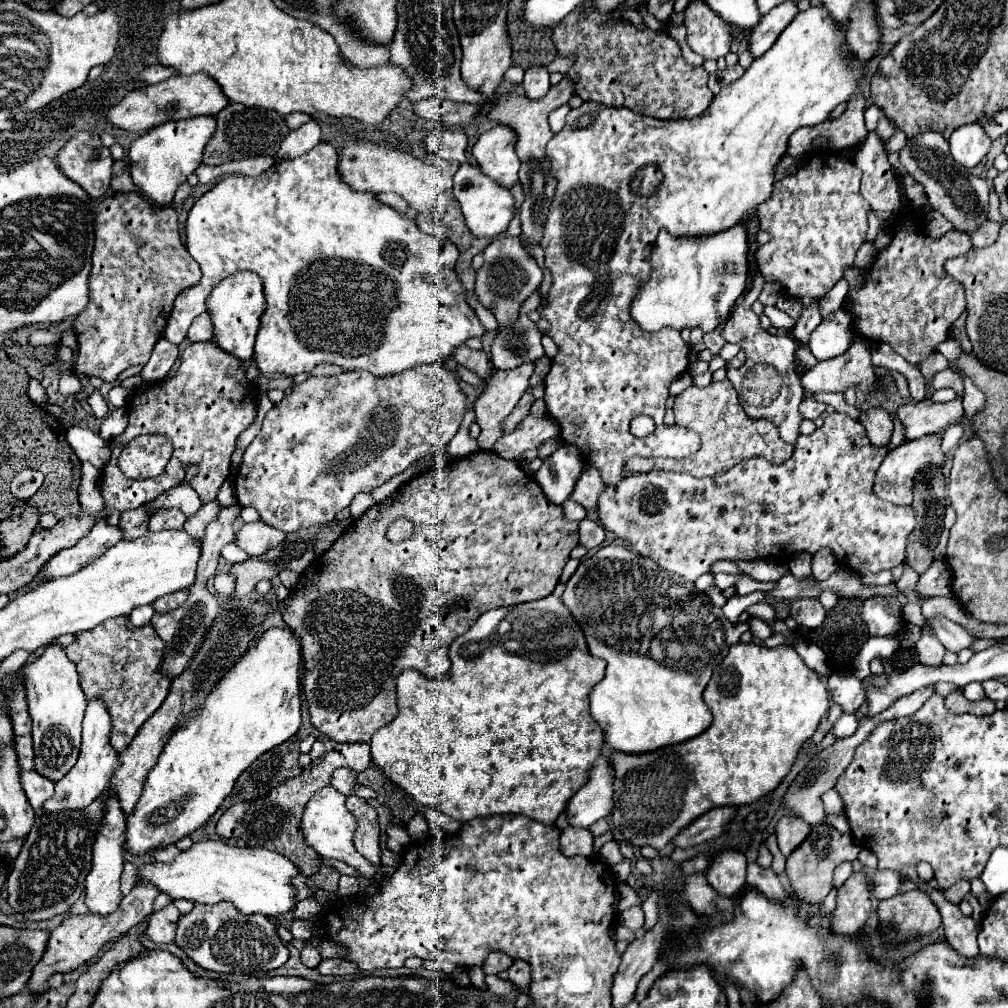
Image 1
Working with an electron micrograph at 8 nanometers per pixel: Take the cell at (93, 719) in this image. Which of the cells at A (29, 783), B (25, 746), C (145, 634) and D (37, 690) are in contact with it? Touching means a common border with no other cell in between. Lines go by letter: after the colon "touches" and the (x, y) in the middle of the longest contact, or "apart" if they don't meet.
A: touches (48, 799)
B: apart
C: touches (110, 721)
D: touches (79, 747)

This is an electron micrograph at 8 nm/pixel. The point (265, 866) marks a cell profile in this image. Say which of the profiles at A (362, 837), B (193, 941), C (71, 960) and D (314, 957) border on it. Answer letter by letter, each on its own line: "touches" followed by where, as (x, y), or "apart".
A: apart
B: touches (236, 908)
C: touches (151, 884)
D: apart

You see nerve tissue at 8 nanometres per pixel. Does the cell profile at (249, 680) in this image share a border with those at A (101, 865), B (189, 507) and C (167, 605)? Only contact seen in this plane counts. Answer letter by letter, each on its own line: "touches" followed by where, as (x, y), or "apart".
A: touches (125, 833)
B: apart
C: apart

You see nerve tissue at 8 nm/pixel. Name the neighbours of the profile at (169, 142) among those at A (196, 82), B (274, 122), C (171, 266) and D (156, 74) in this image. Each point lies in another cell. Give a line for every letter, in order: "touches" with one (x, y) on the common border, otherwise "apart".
A: touches (176, 120)
B: touches (209, 139)
C: touches (150, 200)
D: apart

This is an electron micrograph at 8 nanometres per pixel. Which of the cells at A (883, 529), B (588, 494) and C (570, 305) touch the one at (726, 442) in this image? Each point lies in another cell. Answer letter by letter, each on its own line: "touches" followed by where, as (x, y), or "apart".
A: touches (742, 461)
B: apart
C: touches (668, 456)

